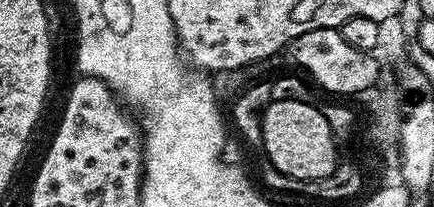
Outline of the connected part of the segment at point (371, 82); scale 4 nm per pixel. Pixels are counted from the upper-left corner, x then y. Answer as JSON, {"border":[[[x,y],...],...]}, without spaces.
{"border":[[[336,27],[311,29],[311,33],[303,33],[295,37],[287,48],[287,55],[290,55],[306,71],[304,74],[322,92],[325,90],[334,91],[337,95],[357,95],[360,91],[375,86],[377,78],[381,75],[381,67],[376,59],[378,56],[347,45],[347,41],[343,41],[340,30]]]}

